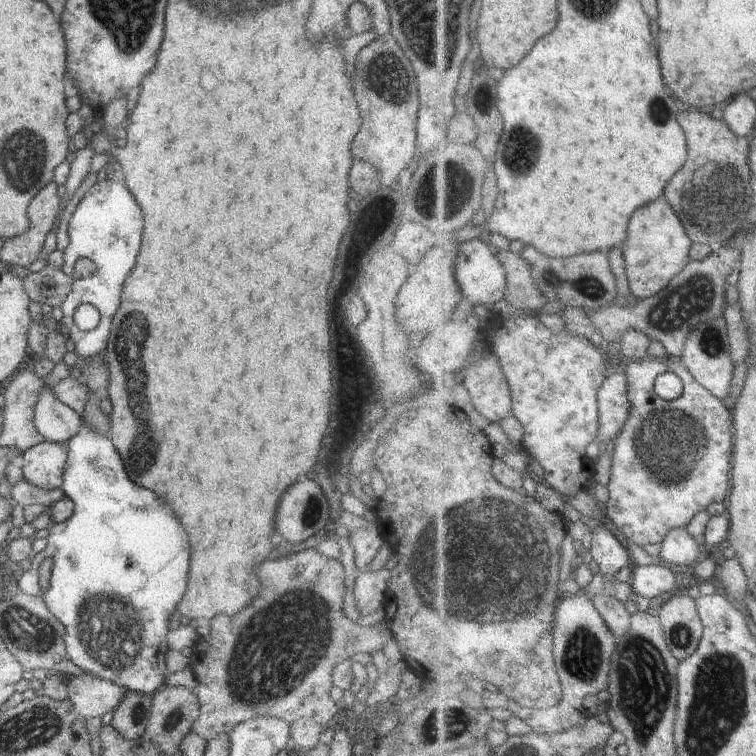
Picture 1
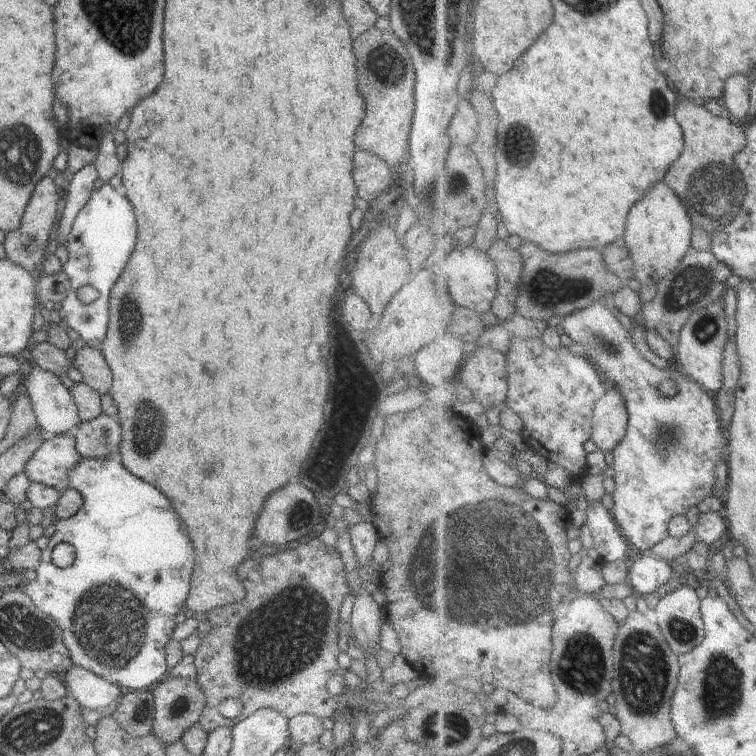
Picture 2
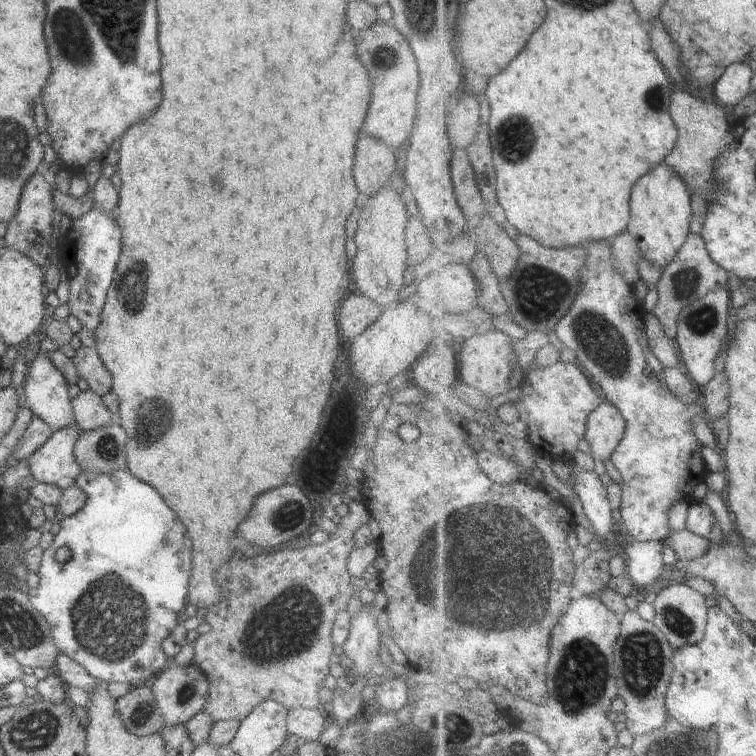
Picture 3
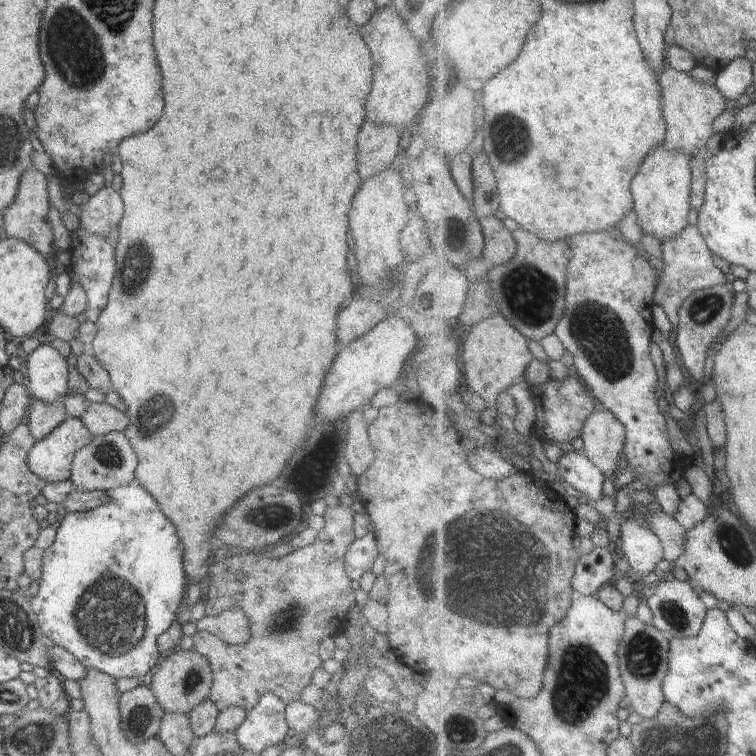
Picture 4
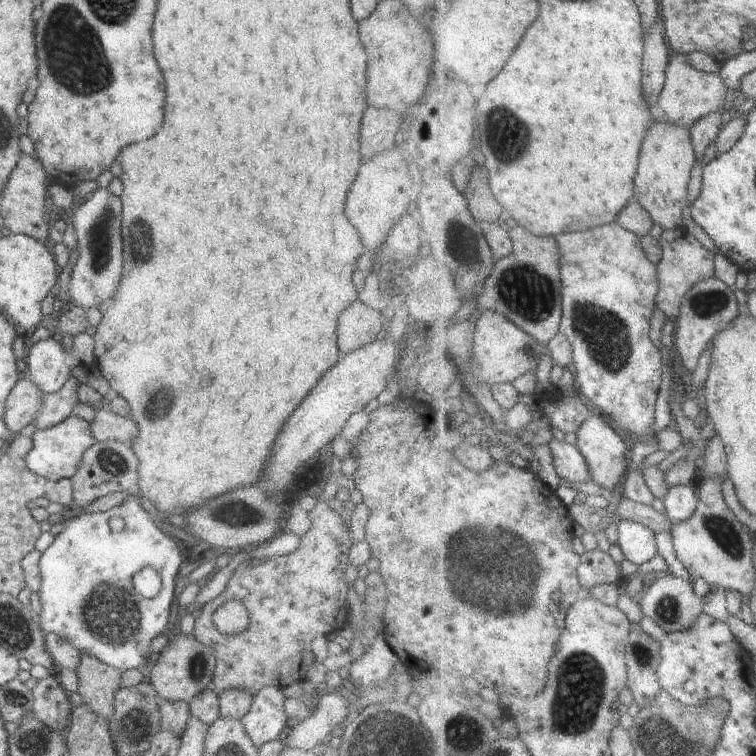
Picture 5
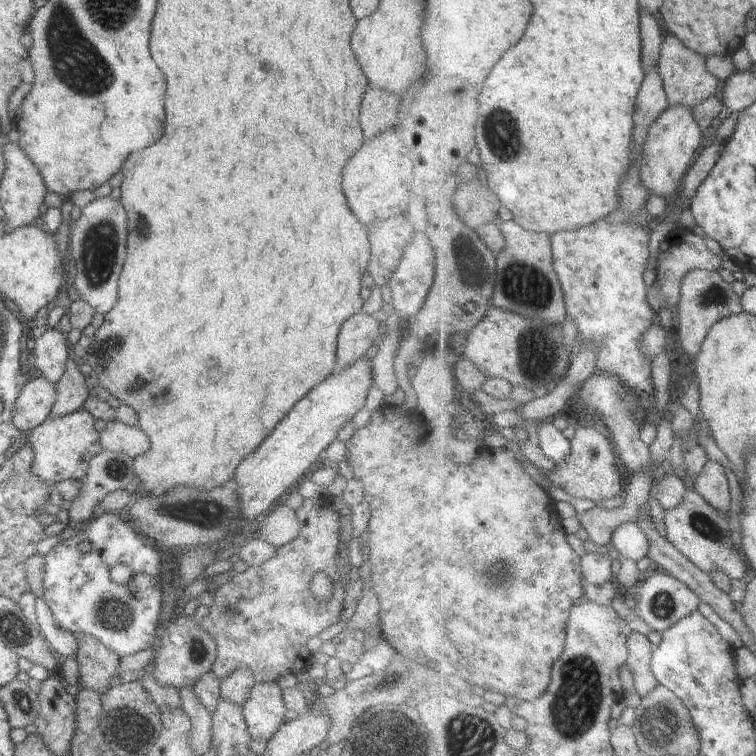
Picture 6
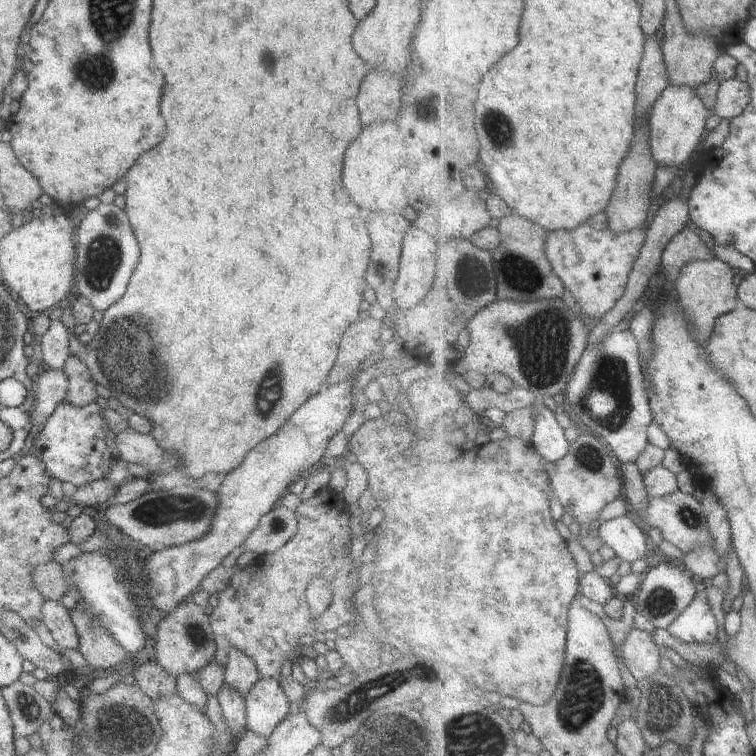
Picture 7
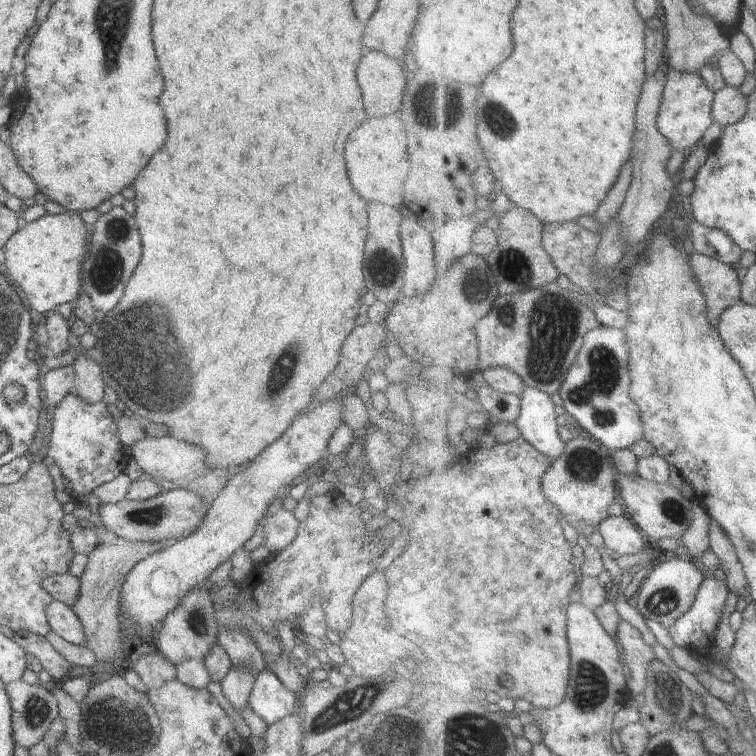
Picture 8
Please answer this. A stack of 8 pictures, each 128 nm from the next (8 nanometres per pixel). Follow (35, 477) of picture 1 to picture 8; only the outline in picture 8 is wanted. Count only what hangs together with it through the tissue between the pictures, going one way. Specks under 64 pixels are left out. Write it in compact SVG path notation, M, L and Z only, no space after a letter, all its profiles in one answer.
M76 393L67 394L58 404L55 404L50 411L53 424L53 431L49 446L43 448L42 456L54 458L56 466L60 468L69 486L75 491L75 497L82 500L95 488L114 480L119 474L124 472L128 464L129 456L123 449L119 439L115 418L107 409L108 404L103 400L96 404L87 403Z

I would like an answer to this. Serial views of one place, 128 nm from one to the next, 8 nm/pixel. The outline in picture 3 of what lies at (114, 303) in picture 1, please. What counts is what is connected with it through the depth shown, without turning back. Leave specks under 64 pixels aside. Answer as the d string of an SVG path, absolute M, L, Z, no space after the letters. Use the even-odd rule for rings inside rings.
M93 207L79 219L74 219L71 228L64 235L60 244L61 262L66 266L70 279L69 311L72 316L80 320L81 326L94 331L100 322L100 313L104 308L107 290L112 284L114 270L118 266L122 252L120 242L120 228L116 220L98 207ZM80 292L88 292L91 302L84 302L78 298Z

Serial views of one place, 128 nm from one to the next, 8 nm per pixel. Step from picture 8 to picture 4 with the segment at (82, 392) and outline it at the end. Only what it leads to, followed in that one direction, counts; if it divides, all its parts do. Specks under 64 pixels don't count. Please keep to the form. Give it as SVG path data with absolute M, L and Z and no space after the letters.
M64 396L57 398L52 404L46 404L36 398L30 398L25 420L34 440L42 440L66 420L67 412L63 400Z

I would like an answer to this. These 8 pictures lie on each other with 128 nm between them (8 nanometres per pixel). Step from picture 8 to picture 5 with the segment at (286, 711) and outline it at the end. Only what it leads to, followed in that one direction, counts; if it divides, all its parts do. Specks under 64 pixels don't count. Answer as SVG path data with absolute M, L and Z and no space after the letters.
M276 687L261 688L251 697L250 710L239 720L259 748L264 743L278 741L284 726L291 724L284 708L286 696Z

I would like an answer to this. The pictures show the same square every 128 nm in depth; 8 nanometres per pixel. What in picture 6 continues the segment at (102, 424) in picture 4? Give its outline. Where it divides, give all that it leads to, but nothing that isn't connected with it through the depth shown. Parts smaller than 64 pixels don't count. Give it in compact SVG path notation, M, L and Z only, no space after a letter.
M116 420L108 422L106 429L100 433L100 440L104 449L115 453L126 453L133 459L146 454L151 447L148 435L139 426L128 426Z

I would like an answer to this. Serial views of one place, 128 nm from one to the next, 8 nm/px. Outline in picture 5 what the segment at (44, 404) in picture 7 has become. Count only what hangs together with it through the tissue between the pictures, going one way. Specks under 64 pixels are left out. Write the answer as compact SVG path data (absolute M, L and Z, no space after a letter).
M20 379L10 391L3 416L13 433L28 432L43 409L43 392L31 379Z

